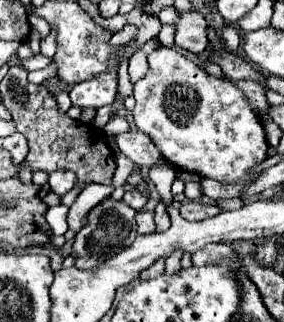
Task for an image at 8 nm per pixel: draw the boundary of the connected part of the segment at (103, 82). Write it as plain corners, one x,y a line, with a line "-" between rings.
115,61
113,63
113,69
109,73
103,73
99,77
95,77
93,81
83,81
81,85
73,85
69,97
71,97
71,103
75,107
93,107
93,109
99,109
103,105
109,105
115,101
115,95
117,95
117,67
115,67

